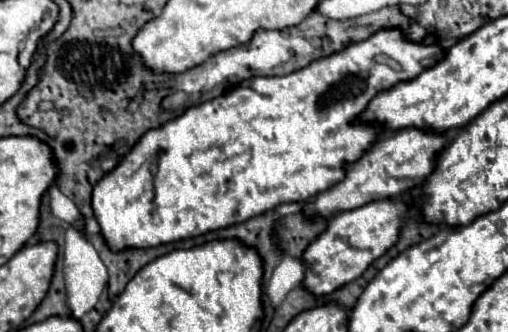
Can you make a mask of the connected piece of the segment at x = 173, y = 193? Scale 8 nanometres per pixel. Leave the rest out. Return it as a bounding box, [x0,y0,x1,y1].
[91,29,441,251]

